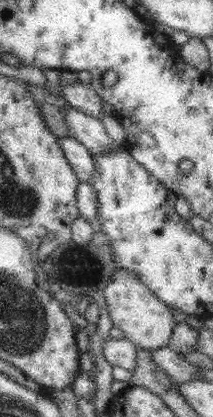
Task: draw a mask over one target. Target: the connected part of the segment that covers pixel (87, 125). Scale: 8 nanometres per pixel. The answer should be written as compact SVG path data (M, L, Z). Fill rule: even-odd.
M61 104L64 108L71 136L83 142L84 146L87 146L93 155L121 148L121 145L126 147L125 144L119 144L110 138L110 134L106 132L100 118L88 116L75 106Z

